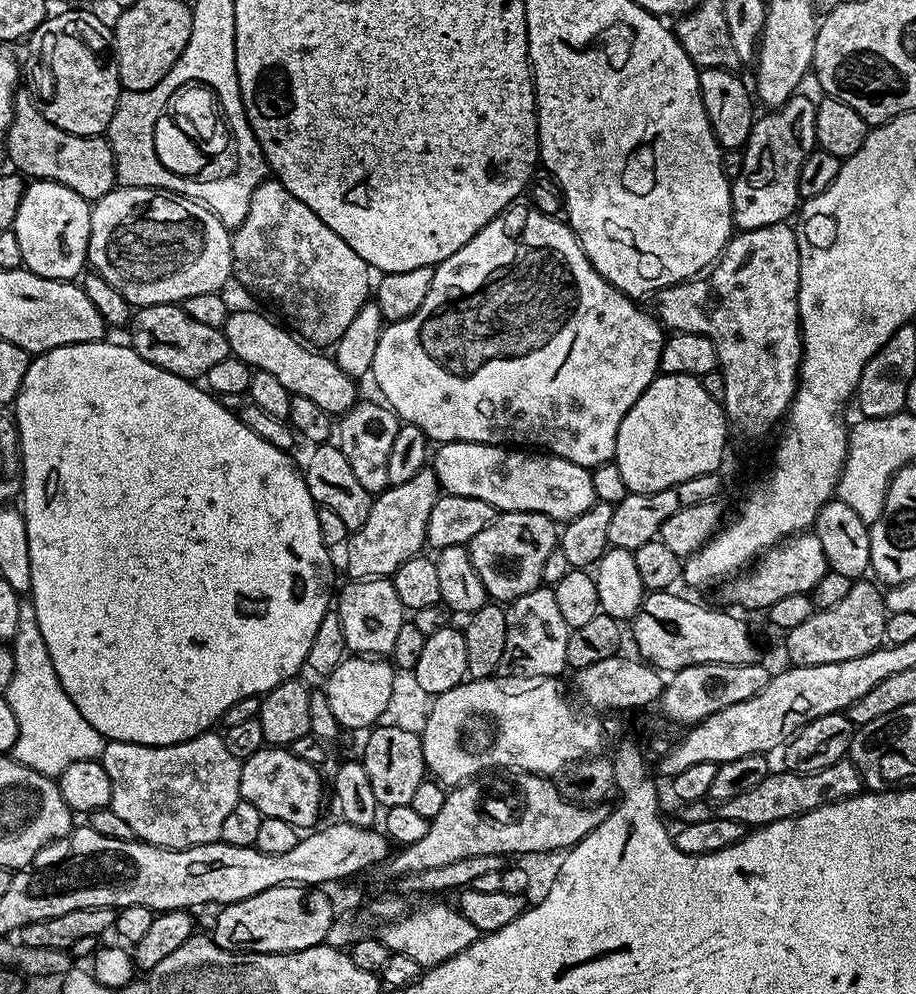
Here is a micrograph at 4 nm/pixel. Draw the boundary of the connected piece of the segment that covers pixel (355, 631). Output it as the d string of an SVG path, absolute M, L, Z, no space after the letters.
M391 579L352 580L338 592L338 611L342 618L342 630L346 633L346 646L352 654L367 654L380 658L394 650L398 630L406 623L406 609L394 590Z

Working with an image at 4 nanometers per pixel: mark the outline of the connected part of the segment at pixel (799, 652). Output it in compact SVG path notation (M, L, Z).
M866 578L853 581L849 594L837 606L815 611L801 625L785 633L788 662L793 667L829 665L872 653L885 641L887 613L883 591L873 581Z

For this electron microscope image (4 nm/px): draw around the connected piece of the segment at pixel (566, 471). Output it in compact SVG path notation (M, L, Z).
M462 442L440 444L437 449L432 458L432 471L438 477L441 489L452 496L479 498L500 512L542 513L557 523L565 524L578 514L585 513L597 501L591 471L551 453L509 450L501 445Z

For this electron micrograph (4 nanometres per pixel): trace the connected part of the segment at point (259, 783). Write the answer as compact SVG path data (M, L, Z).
M265 746L240 766L240 799L258 806L264 817L282 818L298 830L317 827L320 803L324 800L324 784L320 781L321 769L310 762L302 762L287 747Z

